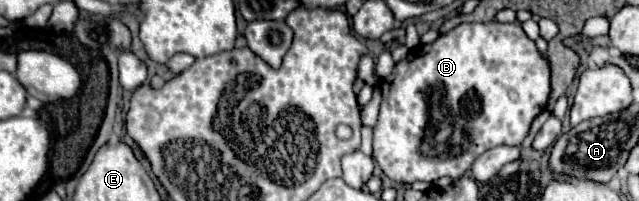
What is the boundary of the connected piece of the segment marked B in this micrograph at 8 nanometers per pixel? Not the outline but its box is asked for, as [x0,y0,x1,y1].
[374,20,550,184]

